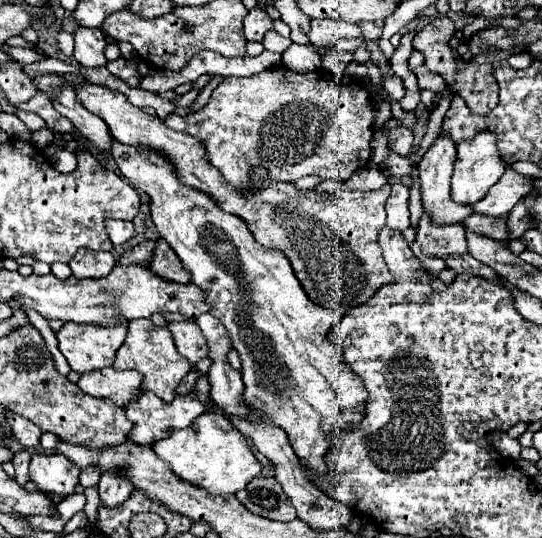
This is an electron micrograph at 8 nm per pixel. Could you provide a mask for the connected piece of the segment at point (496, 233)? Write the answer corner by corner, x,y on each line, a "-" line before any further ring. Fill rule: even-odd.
471,214
467,216
461,226
469,232
477,232
481,236
489,236
493,240
505,240
507,238
507,226
505,226
505,216
503,218
491,218
483,214

